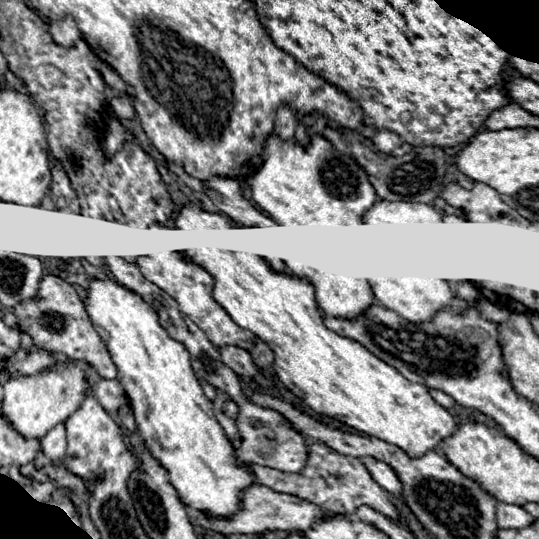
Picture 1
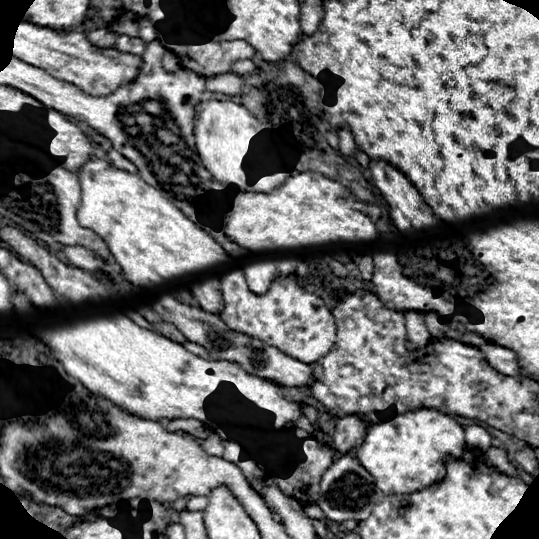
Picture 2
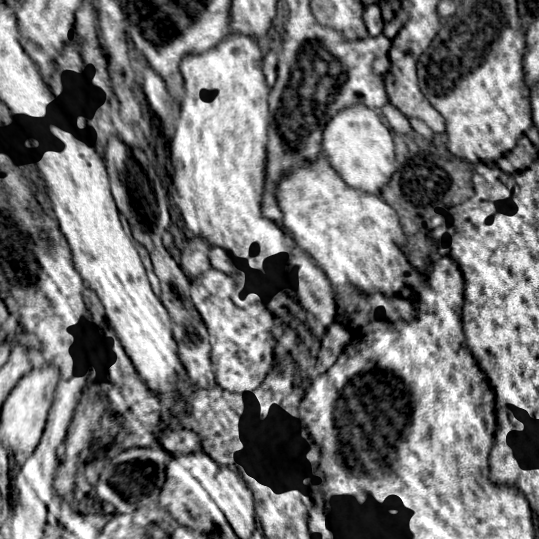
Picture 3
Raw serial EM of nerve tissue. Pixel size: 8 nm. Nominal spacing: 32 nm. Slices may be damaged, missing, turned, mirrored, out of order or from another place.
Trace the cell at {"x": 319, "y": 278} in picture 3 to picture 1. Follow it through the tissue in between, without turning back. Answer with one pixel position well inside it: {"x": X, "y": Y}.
{"x": 225, "y": 193}

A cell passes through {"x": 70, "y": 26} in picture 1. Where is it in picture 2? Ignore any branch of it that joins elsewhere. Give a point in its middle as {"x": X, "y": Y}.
{"x": 504, "y": 360}

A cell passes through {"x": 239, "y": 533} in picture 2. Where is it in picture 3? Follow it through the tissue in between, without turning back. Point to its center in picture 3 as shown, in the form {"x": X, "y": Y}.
{"x": 25, "y": 412}

